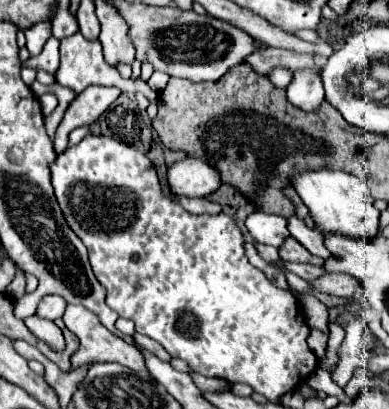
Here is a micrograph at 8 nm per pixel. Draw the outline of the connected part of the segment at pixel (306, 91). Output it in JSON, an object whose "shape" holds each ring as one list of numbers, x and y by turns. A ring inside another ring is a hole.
{"shape":[[304,68,304,70,294,70,292,72,292,82,288,84,288,100,302,108,302,110,316,110,320,102,324,100,324,86,320,72,314,68]]}

